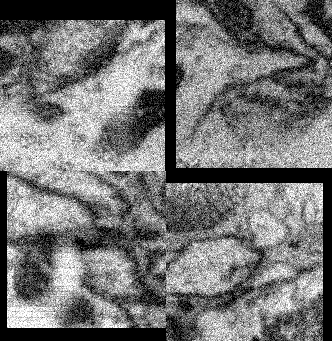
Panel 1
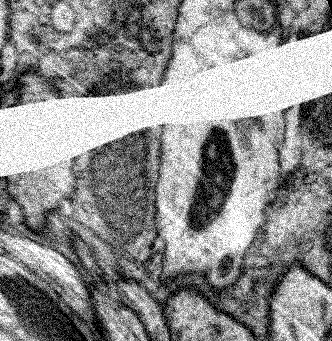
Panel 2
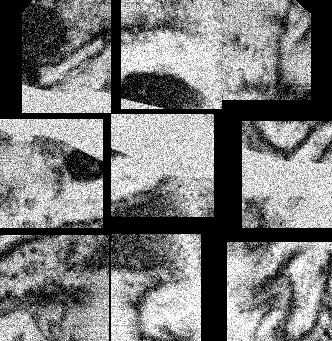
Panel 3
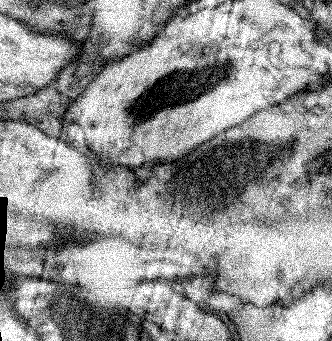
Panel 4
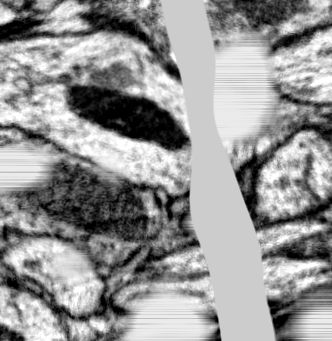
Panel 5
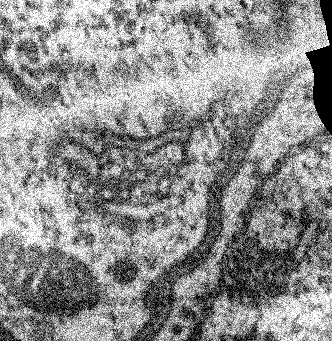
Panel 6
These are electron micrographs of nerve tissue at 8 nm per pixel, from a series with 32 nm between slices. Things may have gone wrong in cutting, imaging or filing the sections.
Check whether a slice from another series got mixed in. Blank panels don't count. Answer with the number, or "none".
6

